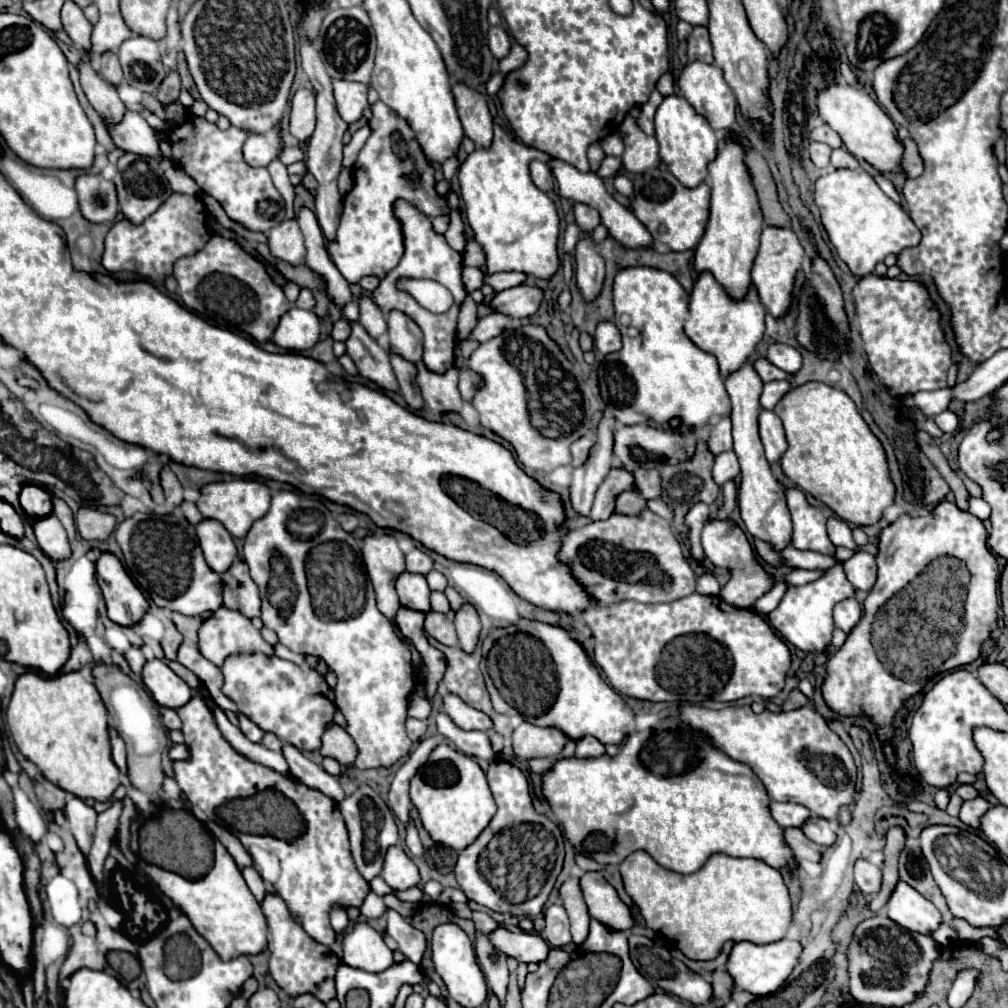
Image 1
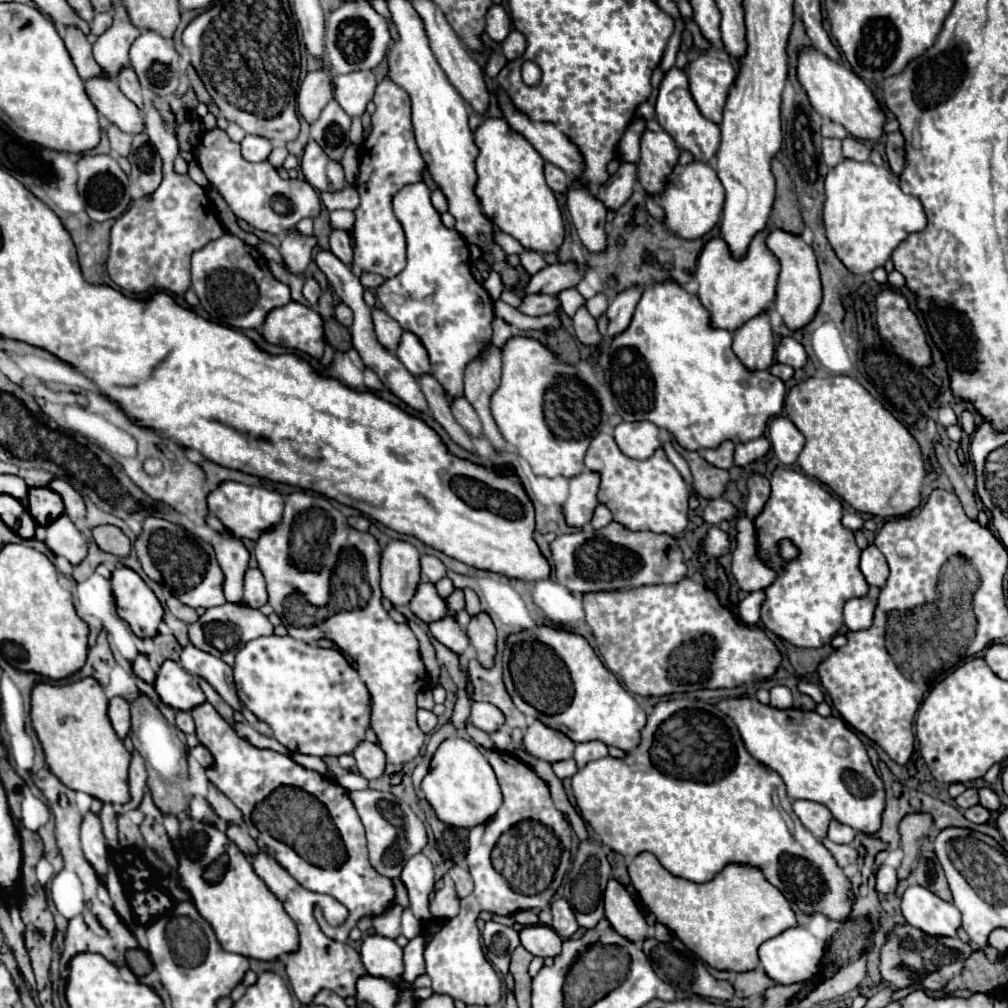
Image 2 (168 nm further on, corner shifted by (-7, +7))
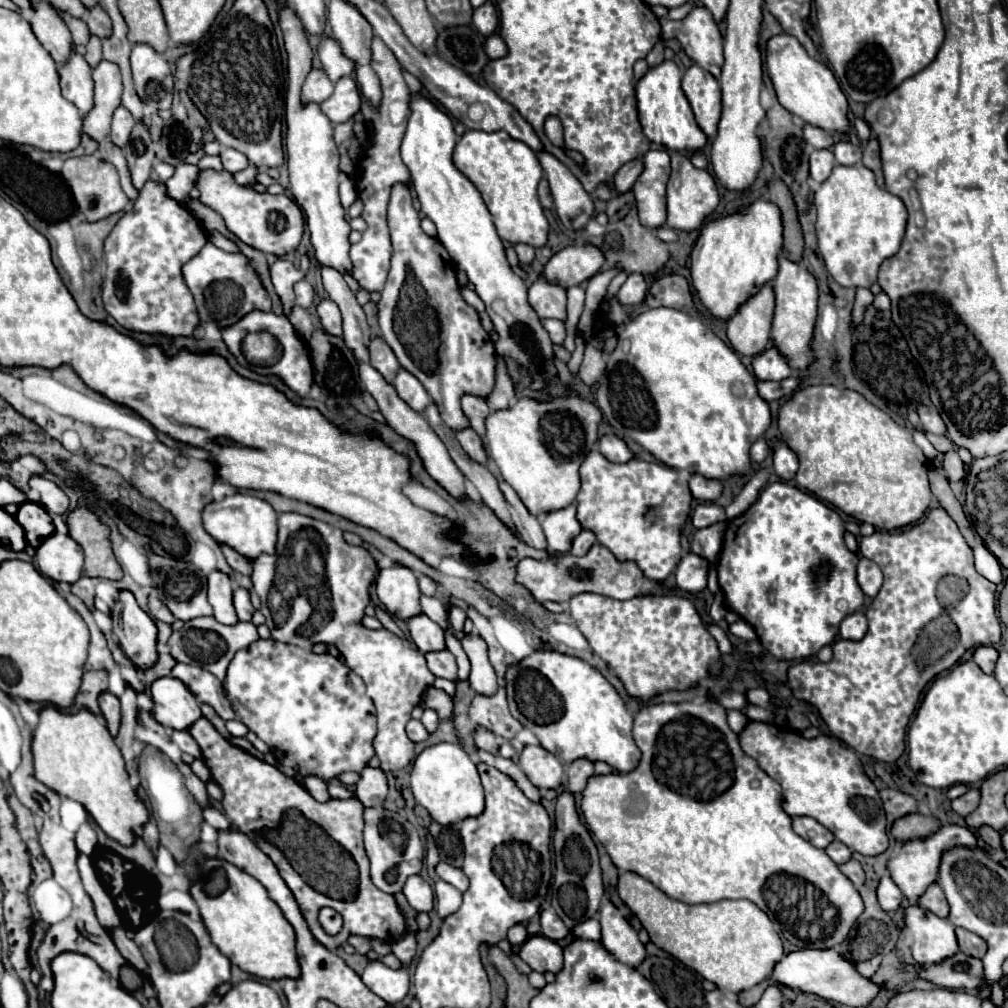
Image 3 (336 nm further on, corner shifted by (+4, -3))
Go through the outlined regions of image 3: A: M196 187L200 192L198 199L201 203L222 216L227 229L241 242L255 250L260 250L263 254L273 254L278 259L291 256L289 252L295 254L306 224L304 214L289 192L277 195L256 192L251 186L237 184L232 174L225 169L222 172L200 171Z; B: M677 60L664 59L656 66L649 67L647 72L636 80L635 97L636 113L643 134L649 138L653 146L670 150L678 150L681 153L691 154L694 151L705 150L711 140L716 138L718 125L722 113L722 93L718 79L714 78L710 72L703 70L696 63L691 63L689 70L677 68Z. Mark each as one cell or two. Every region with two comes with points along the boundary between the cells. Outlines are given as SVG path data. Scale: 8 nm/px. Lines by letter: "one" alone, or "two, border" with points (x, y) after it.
A: one
B: two, border (683, 70), (681, 75), (682, 91), (692, 110), (696, 124), (709, 141)

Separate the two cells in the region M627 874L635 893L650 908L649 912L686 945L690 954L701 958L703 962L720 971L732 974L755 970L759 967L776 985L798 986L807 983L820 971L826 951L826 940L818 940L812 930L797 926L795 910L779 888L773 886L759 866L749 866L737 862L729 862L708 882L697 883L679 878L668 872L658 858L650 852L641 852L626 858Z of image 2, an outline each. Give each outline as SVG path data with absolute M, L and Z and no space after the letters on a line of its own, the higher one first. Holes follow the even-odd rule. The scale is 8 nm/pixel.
M641 852L631 858L626 858L627 874L635 893L642 902L650 908L649 912L686 945L690 954L701 958L703 962L720 971L730 971L732 974L755 970L759 967L758 947L766 940L782 934L788 928L797 926L795 910L779 888L773 886L759 866L749 866L737 862L729 862L708 882L697 883L679 878L668 872L658 858L650 852Z
M793 926L782 934L766 940L758 947L759 968L776 985L794 984L794 986L798 986L799 983L807 983L809 979L819 973L826 951L826 940L822 942L812 934L816 933L800 926Z

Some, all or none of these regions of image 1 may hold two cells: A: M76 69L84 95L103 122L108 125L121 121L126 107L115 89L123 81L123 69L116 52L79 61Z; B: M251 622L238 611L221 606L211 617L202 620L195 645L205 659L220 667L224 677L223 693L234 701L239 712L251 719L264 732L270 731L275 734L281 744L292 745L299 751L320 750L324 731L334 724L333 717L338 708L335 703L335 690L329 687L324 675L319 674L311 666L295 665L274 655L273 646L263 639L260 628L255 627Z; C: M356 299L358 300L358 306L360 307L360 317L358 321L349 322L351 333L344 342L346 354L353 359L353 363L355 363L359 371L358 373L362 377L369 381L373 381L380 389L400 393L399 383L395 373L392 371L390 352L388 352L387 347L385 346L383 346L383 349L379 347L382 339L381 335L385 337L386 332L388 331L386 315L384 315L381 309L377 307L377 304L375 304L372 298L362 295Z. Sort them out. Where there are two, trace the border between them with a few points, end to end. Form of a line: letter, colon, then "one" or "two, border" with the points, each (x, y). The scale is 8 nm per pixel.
A: two, border (89, 58), (90, 64), (115, 87)
B: two, border (273, 655), (264, 653), (234, 653), (220, 667)
C: two, border (358, 320), (368, 332), (379, 341)

